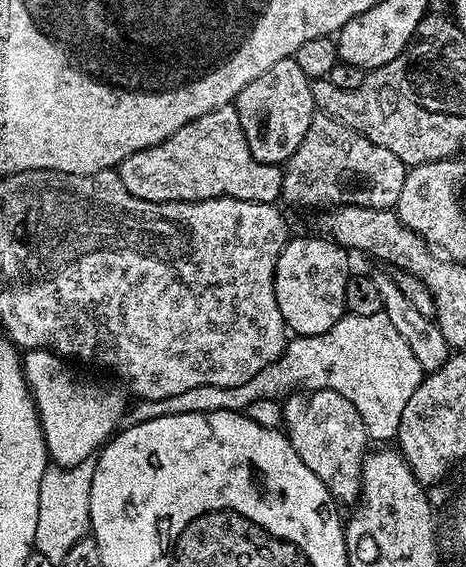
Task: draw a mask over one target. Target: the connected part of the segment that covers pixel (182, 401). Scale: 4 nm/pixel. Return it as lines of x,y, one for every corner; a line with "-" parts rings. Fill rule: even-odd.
349,312
343,314
335,326
323,334
307,334
294,336
289,339
286,350
278,357
276,362
270,362
252,380
242,384
242,390
236,390
233,386
225,386
223,390
199,390
188,388
180,396
172,396
164,400
142,400
137,404
132,416
134,422
147,422
160,416
169,414
191,414
192,412
216,412
217,410
249,411
253,402
261,398
274,398
277,394
289,396
305,388
307,391
331,390
337,394
343,394
345,398
355,406
367,427
372,428
372,434
378,438
393,439
402,426
404,408
408,408
408,402
412,400
412,394
421,384
424,377
424,363
416,356
409,337
400,329
399,323
390,319
389,313
373,314
372,316
360,316

